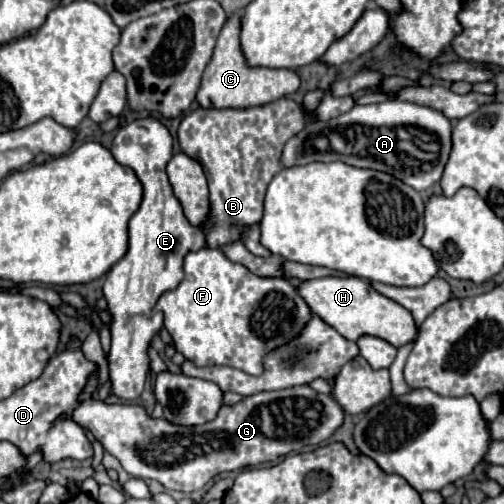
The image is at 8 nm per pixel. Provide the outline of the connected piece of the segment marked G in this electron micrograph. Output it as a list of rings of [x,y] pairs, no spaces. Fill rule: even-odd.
[[[297,385],[249,395],[233,407],[223,405],[217,419],[199,427],[177,427],[165,419],[149,417],[139,405],[109,405],[99,399],[81,401],[71,419],[91,431],[105,451],[115,455],[133,477],[149,477],[165,489],[191,493],[219,473],[273,463],[291,451],[301,451],[305,445],[327,441],[343,423],[343,409],[331,395],[317,393],[309,385]]]

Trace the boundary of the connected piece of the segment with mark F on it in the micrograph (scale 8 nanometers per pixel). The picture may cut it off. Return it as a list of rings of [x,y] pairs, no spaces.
[[[201,249],[201,251],[195,251],[195,253],[189,253],[185,257],[185,277],[183,281],[179,283],[179,287],[175,291],[167,291],[159,297],[157,301],[157,309],[161,309],[165,313],[165,329],[171,333],[173,337],[173,345],[179,353],[185,355],[187,361],[193,361],[197,367],[207,367],[207,365],[227,365],[227,367],[235,367],[235,369],[241,369],[249,375],[261,375],[263,373],[263,357],[269,353],[269,351],[275,351],[277,347],[281,345],[287,345],[289,341],[293,341],[305,327],[305,323],[309,323],[311,319],[311,309],[309,305],[303,301],[303,297],[297,293],[297,289],[283,277],[259,277],[259,275],[253,275],[247,267],[243,267],[241,263],[233,263],[229,259],[225,259],[225,255],[221,255],[219,249]]]

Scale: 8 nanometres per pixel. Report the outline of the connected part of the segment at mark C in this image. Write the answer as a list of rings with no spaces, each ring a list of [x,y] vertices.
[[[233,15],[227,17],[217,43],[213,57],[209,65],[203,71],[201,87],[197,91],[197,103],[201,107],[233,107],[233,109],[245,109],[245,107],[255,107],[255,105],[265,105],[275,99],[281,99],[299,87],[299,77],[291,69],[269,69],[269,67],[249,67],[245,61],[245,55],[241,51],[239,43],[239,33],[241,33],[241,17]]]

